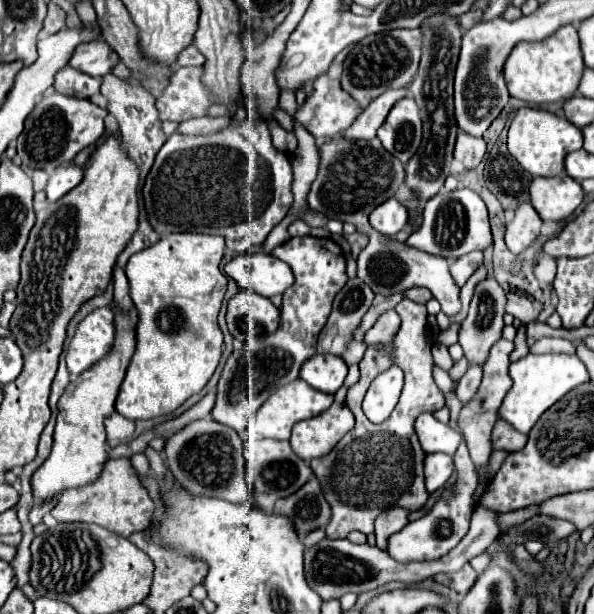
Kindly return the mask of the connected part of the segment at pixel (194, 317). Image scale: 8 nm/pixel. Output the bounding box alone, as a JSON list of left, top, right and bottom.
[116,234,226,420]

